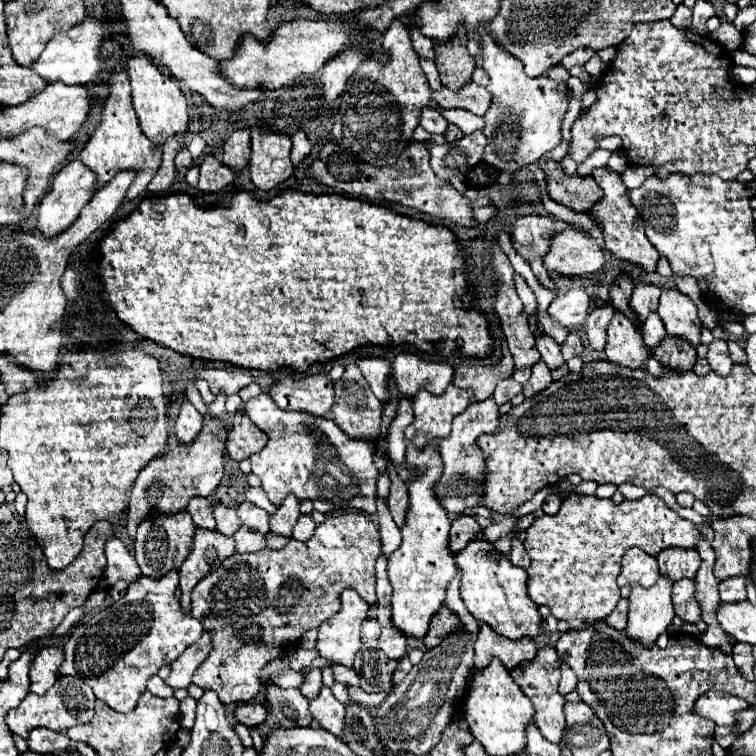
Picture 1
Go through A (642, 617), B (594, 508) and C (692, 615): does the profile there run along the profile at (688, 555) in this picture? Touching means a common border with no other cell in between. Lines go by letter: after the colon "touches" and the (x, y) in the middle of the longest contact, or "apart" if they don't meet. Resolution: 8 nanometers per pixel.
A: touches (668, 576)
B: touches (675, 545)
C: touches (684, 577)

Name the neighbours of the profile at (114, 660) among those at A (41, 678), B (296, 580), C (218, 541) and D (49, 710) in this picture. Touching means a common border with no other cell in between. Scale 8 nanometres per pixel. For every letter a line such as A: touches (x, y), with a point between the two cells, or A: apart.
A: touches (61, 662)
B: touches (199, 621)
C: touches (182, 609)
D: touches (89, 685)

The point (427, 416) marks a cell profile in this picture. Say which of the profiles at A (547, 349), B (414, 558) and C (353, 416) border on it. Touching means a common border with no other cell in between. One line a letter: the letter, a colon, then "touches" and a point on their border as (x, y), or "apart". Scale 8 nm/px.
A: apart
B: touches (423, 446)
C: apart

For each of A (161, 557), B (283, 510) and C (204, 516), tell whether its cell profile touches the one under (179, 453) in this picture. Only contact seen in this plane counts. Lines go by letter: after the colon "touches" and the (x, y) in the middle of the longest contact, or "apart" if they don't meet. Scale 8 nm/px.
A: touches (149, 512)
B: apart
C: touches (193, 496)

